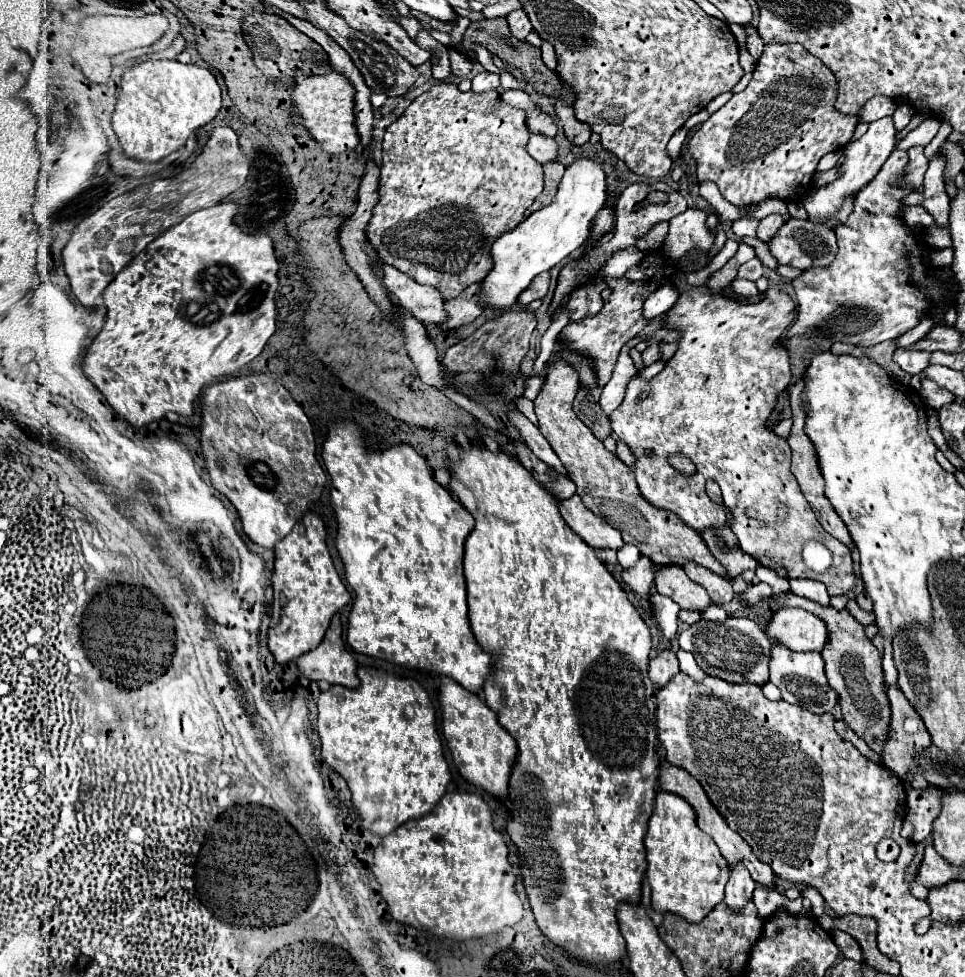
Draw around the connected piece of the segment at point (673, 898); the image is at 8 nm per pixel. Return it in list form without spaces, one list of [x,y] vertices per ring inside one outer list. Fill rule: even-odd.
[[[659,791],[645,833],[647,879],[651,885],[651,907],[657,913],[671,913],[689,923],[699,923],[725,897],[729,865],[723,861],[715,841],[701,829],[695,829],[691,805],[681,797]]]

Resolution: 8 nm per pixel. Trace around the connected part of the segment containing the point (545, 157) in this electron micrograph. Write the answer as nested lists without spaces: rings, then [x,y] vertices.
[[[531,135],[529,145],[527,145],[527,151],[529,151],[529,155],[531,155],[537,163],[541,163],[541,165],[557,161],[557,143],[555,143],[551,137]]]

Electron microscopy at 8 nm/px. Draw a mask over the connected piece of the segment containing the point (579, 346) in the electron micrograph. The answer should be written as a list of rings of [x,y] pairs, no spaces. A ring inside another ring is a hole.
[[[651,249],[651,251],[645,251],[643,253],[643,259],[633,265],[623,277],[619,279],[611,279],[611,277],[603,277],[603,281],[607,283],[607,287],[611,287],[611,297],[603,303],[601,311],[595,315],[595,317],[583,317],[579,321],[569,321],[557,341],[563,349],[569,349],[569,351],[575,351],[579,353],[581,357],[587,357],[591,361],[591,367],[595,371],[595,377],[597,377],[597,385],[599,387],[605,387],[607,381],[611,379],[613,375],[613,367],[615,367],[615,361],[617,361],[617,355],[621,351],[621,347],[635,335],[641,333],[641,329],[645,325],[649,325],[649,319],[643,317],[643,303],[645,299],[657,291],[661,285],[665,283],[671,283],[675,279],[675,273],[677,273],[677,265],[667,259],[665,251],[661,249]]]

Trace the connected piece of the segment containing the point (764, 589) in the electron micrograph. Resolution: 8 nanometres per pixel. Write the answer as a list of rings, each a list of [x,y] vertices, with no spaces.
[[[757,583],[757,585],[751,585],[745,595],[741,595],[741,601],[743,601],[745,605],[755,605],[755,603],[759,603],[761,599],[767,599],[769,595],[771,595],[771,587],[765,585],[765,583]]]

